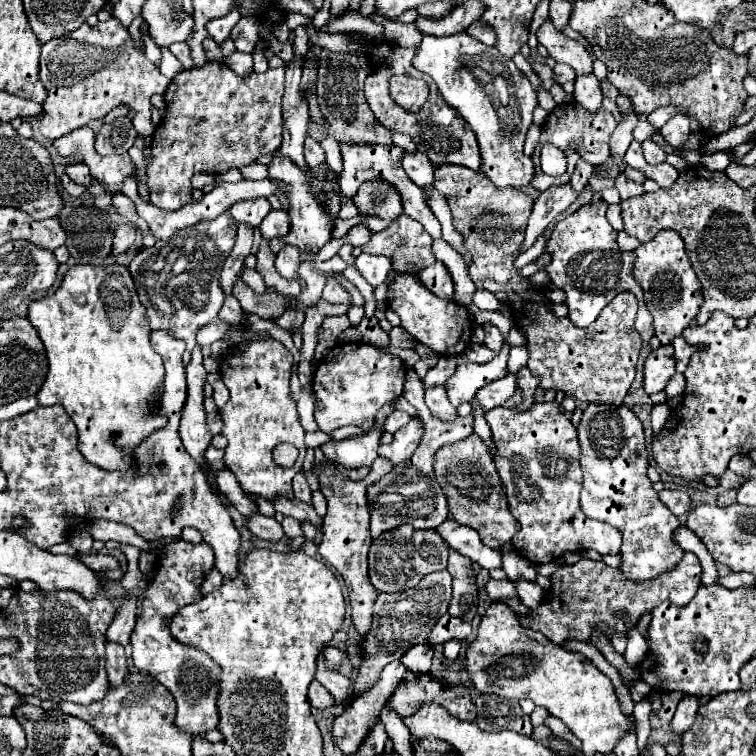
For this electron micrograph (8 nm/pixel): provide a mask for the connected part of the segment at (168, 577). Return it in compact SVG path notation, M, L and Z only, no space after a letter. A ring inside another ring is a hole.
M185 540L169 542L159 556L155 564L153 578L143 594L141 600L141 612L137 616L137 624L131 634L131 646L133 646L133 664L135 668L151 674L159 682L163 682L169 692L173 694L177 702L177 718L175 726L181 732L203 736L209 730L215 730L219 726L219 710L217 710L217 698L221 692L219 674L221 668L211 660L211 656L203 654L199 648L183 646L171 636L169 624L183 606L195 604L203 598L201 586L215 566L215 554L207 544L187 544Z

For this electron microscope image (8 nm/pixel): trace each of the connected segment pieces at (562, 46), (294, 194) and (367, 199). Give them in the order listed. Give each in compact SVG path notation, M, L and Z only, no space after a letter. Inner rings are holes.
M547 20L539 30L537 30L539 42L547 48L549 56L555 58L557 62L569 64L575 68L577 76L581 74L591 74L591 54L585 50L585 46L573 38L567 38L561 30L557 30L551 20Z
M275 156L273 164L269 164L269 178L271 180L281 180L283 182L283 192L289 198L291 210L291 232L287 234L285 242L291 246L297 246L299 252L311 252L317 254L329 240L331 240L331 224L327 224L327 216L323 216L323 208L319 208L319 204L315 204L315 184L311 184L311 180L307 180L307 176L303 176L303 172L299 172L299 168L295 168L295 164L291 164L291 160L283 160L283 156Z
M371 180L371 184L361 184L353 200L359 212L379 218L397 218L403 212L395 188L383 184L381 180Z

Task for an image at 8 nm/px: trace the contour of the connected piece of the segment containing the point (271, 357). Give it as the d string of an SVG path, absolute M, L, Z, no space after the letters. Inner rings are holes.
M273 338L253 342L241 352L233 350L225 354L221 362L221 378L231 394L229 402L219 412L223 418L221 434L229 440L223 460L247 496L259 496L267 502L275 502L281 496L293 498L291 480L301 470L305 458L305 430L289 394L291 366L293 354ZM281 442L289 442L299 450L299 458L291 468L283 468L273 460L271 452Z

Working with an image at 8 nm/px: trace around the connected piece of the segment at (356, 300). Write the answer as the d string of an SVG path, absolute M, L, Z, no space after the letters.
M334 272L326 273L326 277L329 276L337 276L337 278L339 278L339 282L341 282L341 284L343 284L343 286L345 286L345 288L349 290L349 293L353 298L352 304L355 304L356 306L363 306L365 304L363 296L360 294L357 288L343 276L342 273L334 273Z

